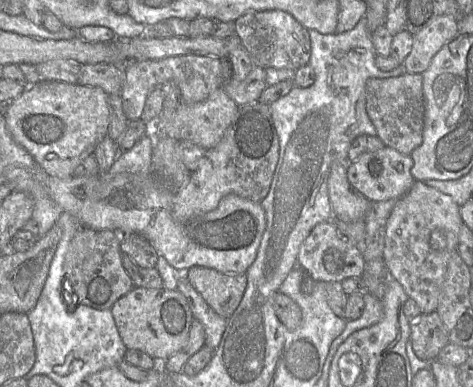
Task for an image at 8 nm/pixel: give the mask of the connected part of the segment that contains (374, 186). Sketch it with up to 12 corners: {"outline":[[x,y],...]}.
{"outline":[[388,146],[350,162],[350,184],[371,202],[414,184],[414,161]]}

